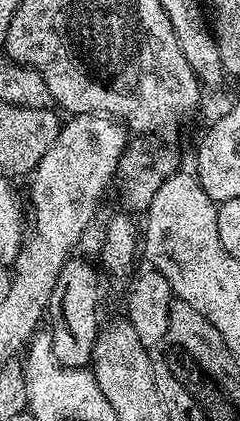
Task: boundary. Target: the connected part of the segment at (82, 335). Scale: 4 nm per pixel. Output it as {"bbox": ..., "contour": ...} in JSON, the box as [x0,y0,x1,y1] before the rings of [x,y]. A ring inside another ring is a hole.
{"bbox":[48,258,100,368],"contour":[[[71,258],[60,270],[60,278],[56,278],[56,290],[52,290],[52,298],[48,309],[50,325],[48,331],[52,338],[52,350],[56,358],[66,368],[86,368],[94,358],[94,343],[100,331],[98,324],[98,272],[99,269],[86,260]]]}

